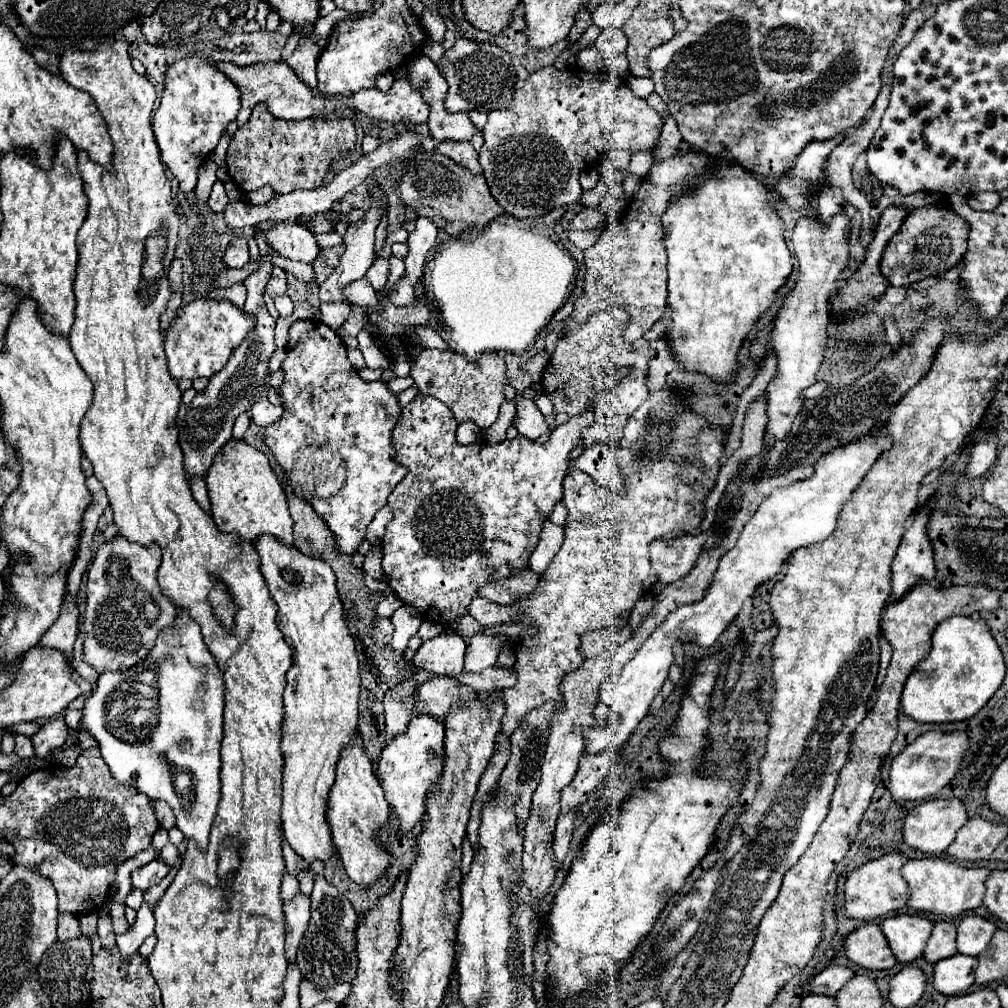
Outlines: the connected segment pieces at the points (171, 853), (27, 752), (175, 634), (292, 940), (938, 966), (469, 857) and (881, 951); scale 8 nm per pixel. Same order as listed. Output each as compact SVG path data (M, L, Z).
M172 844L164 846L164 850L160 852L160 860L164 860L164 864L168 864L170 868L176 868L176 870L182 866L182 858L178 854L178 848Z
M18 734L18 736L16 736L16 748L14 748L14 752L16 752L20 758L32 756L32 742L30 742L30 738L24 736L24 734Z
M180 612L176 616L176 622L172 628L164 628L160 632L160 636L156 638L156 646L152 648L152 652L136 666L128 668L128 670L122 670L122 672L106 672L98 678L98 684L96 684L96 690L92 692L92 696L88 698L86 702L86 710L84 710L84 717L82 719L82 728L80 731L70 730L69 736L64 743L64 749L69 748L74 744L75 738L79 733L84 731L90 732L96 740L98 740L98 746L100 746L100 752L102 752L102 758L104 762L108 764L114 780L118 780L120 784L124 786L132 786L136 788L136 792L142 792L146 794L148 798L152 800L164 800L168 802L172 808L174 808L174 814L176 814L176 826L186 834L186 840L194 840L200 850L206 850L208 846L208 836L210 836L210 828L214 824L214 818L216 818L216 812L218 812L218 804L220 804L220 742L222 742L222 736L224 736L224 676L216 664L216 658L212 656L212 652L206 648L204 640L202 640L202 634L200 634L200 626L186 614L186 612Z
M298 894L294 900L284 904L284 914L286 914L286 960L294 962L298 942L310 922L310 898Z
M954 954L948 960L940 960L934 964L934 976L932 986L936 992L944 996L956 996L966 992L974 984L974 970L976 970L978 958Z
M466 838L464 844L462 844L462 874L464 874L464 876L468 874L472 860L474 860L474 850L472 850L472 846L470 846L468 838Z
M866 924L848 934L844 950L850 962L866 970L888 970L896 964L884 934L880 934L878 924Z

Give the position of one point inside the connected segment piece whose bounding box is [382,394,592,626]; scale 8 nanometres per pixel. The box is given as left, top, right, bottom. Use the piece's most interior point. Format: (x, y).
(464, 515)

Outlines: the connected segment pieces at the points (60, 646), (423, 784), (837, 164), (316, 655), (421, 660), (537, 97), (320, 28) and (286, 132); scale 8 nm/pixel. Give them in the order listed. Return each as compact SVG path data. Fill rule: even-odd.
M66 592L58 620L48 628L48 632L44 632L44 636L40 638L38 644L54 648L54 650L60 650L64 654L66 662L72 664L72 660L74 660L74 642L76 642L76 636L78 636L78 626L80 626L78 602L76 602L76 598L70 592Z
M414 716L408 722L404 734L396 736L384 750L378 762L376 778L380 780L386 800L390 804L390 818L394 820L388 830L394 834L410 832L412 826L421 822L428 794L438 786L444 770L444 722L430 716Z
M870 112L868 118L860 124L860 128L856 128L852 134L844 136L844 142L840 142L836 148L832 148L828 160L824 162L824 180L830 186L840 186L846 200L862 212L860 238L866 234L866 228L872 226L872 220L870 220L872 204L868 202L866 194L854 186L850 172L852 172L852 164L858 158L858 154L870 144L874 132L878 130L880 118L882 118L882 112Z
M264 534L260 538L254 540L254 548L260 556L260 570L262 570L262 576L270 588L270 596L272 600L276 602L278 606L278 628L280 632L284 634L284 640L288 642L288 646L292 648L292 668L288 670L286 674L286 690L284 690L284 738L282 738L282 752L284 752L284 784L282 784L282 826L284 826L284 838L288 840L288 844L294 848L294 852L298 856L302 856L308 864L314 862L314 860L330 860L336 856L336 850L334 850L334 844L332 844L332 836L330 836L330 826L326 822L326 798L328 798L328 792L334 784L334 774L336 774L336 762L338 762L338 756L340 756L340 750L350 744L350 740L358 734L358 688L360 688L360 670L358 670L358 656L356 656L356 648L354 648L354 640L348 632L348 626L344 622L344 616L342 616L342 600L338 596L338 588L336 588L336 574L332 572L332 568L328 568L328 564L324 564L322 560L316 560L316 558L308 558L308 556L302 556L302 552L298 548L288 548L286 544L280 544L280 540Z
M442 632L418 648L414 654L414 664L416 668L422 668L436 676L458 676L464 670L464 652L466 640L462 636Z
M548 66L534 72L526 82L522 82L520 88L516 88L514 102L508 108L492 110L488 114L488 124L482 130L484 144L480 148L480 166L484 168L484 176L494 200L508 214L522 220L538 218L554 208L580 204L582 188L578 178L582 172L598 168L600 164L598 144L610 144L610 150L628 148L636 152L642 148L652 148L658 142L656 138L660 136L660 130L662 118L646 104L644 98L634 96L630 88L624 82L618 82L612 74L606 72L592 74L584 70L560 72L554 66Z
M335 9L330 14L319 18L311 32L310 39L316 43L319 38L328 38L334 26L341 20L349 19L356 14L349 13L342 9Z
M258 104L252 110L250 122L238 128L236 134L232 136L226 156L226 166L232 180L244 192L252 192L266 184L272 186L278 194L286 194L292 190L316 190L324 184L324 178L332 162L338 156L340 158L350 156L354 152L354 146L356 146L356 128L348 118L334 116L334 118L306 118L306 120L286 122L270 114L266 104ZM306 156L308 164L304 164Z

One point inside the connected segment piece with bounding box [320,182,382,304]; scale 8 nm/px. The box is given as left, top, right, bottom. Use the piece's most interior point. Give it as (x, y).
(359, 255)

